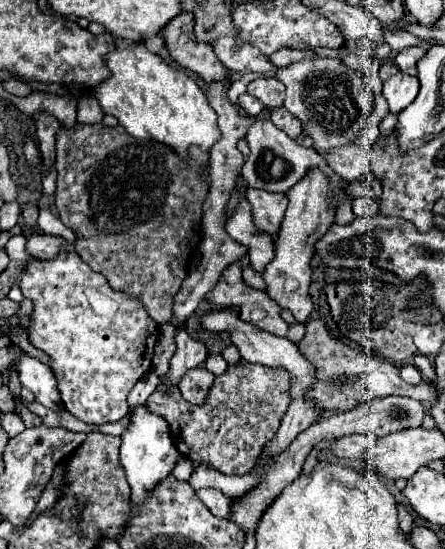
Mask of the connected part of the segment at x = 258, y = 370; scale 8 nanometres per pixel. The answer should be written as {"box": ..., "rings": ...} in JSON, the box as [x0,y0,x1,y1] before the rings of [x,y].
{"box":[147,360,291,476],"rings":[[[239,360],[237,364],[229,364],[221,376],[215,376],[203,406],[193,406],[185,402],[181,394],[165,394],[157,388],[147,402],[147,410],[169,422],[175,446],[191,460],[193,468],[207,464],[221,474],[241,476],[253,468],[267,440],[273,440],[277,434],[281,418],[291,402],[289,388],[287,370]]]}

